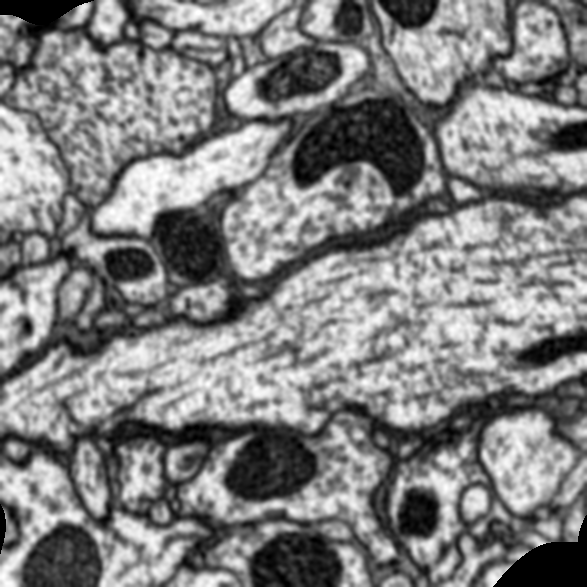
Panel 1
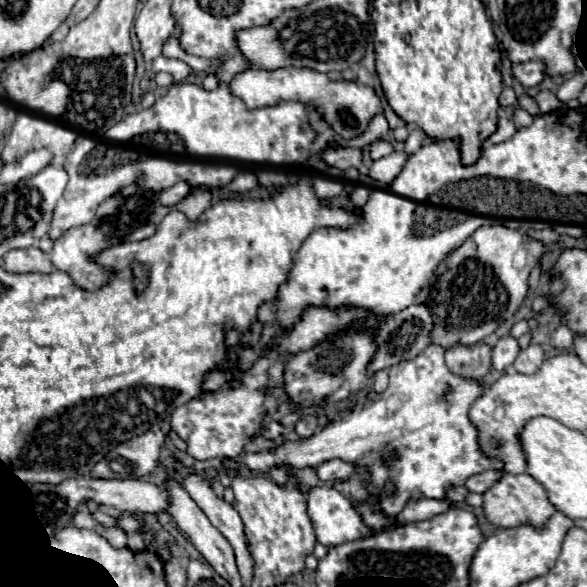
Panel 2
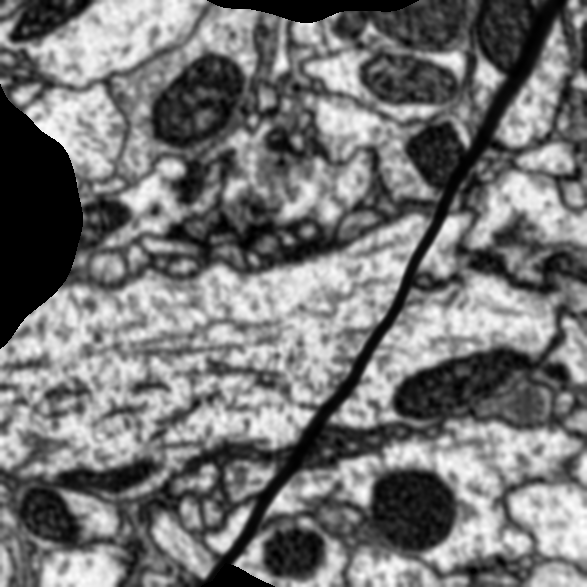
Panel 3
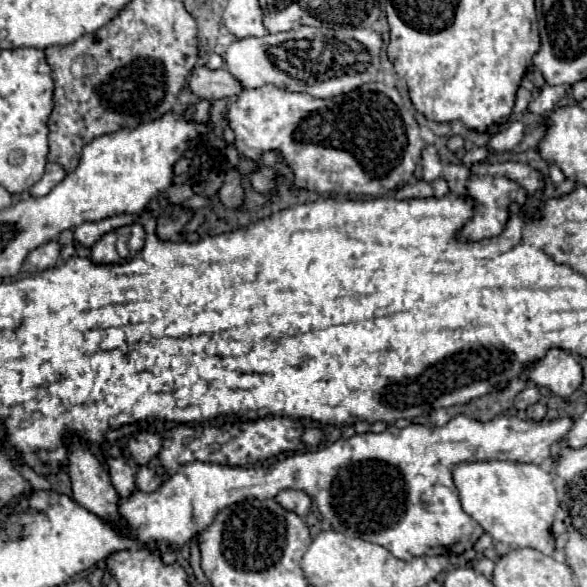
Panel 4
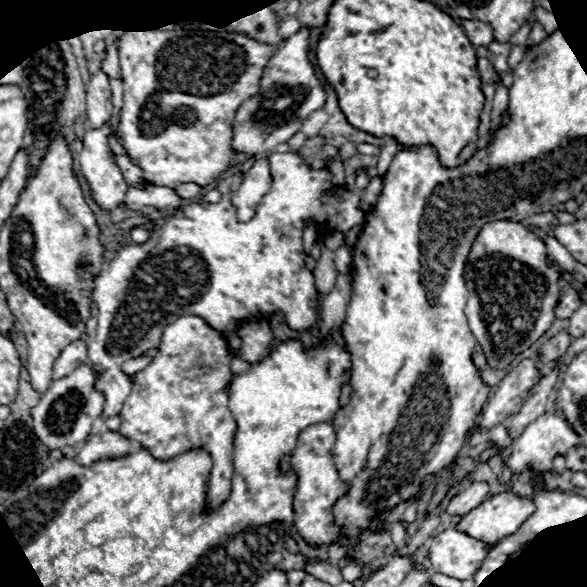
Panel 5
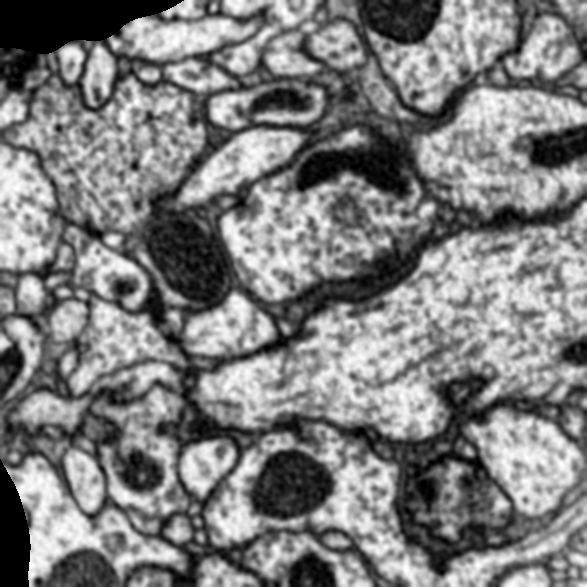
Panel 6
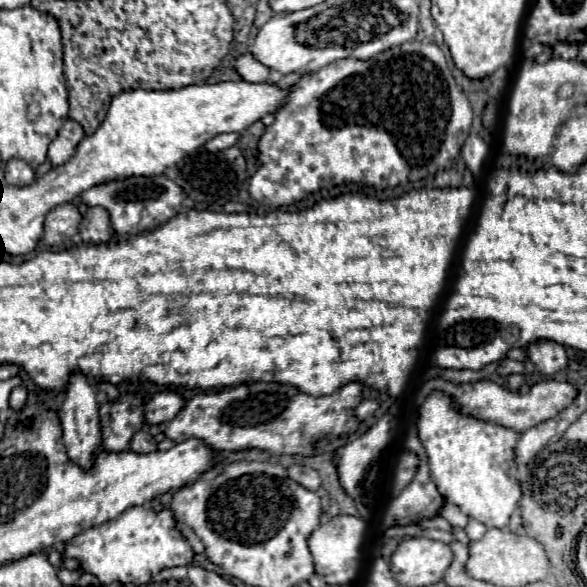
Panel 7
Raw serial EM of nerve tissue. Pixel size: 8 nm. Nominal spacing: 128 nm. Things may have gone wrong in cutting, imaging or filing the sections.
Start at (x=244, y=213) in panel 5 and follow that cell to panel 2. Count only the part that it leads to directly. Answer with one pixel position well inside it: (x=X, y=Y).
(x=347, y=106)

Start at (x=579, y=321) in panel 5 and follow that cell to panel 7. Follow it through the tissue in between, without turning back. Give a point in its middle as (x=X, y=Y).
(x=509, y=366)

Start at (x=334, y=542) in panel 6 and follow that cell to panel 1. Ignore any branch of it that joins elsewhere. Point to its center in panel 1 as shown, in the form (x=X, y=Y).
(x=337, y=531)

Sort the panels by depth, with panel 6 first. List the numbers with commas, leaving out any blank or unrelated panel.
6, 1, 7, 4, 3, 2, 5

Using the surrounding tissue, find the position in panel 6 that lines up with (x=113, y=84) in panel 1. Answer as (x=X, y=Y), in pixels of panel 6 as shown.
(x=109, y=113)

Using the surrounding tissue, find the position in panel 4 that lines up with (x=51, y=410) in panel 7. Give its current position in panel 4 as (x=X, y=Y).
(x=41, y=443)

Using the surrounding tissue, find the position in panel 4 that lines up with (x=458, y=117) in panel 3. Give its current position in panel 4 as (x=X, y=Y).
(x=385, y=91)

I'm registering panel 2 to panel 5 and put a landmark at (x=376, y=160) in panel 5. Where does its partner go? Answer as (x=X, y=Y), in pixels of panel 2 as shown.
(x=394, y=144)

